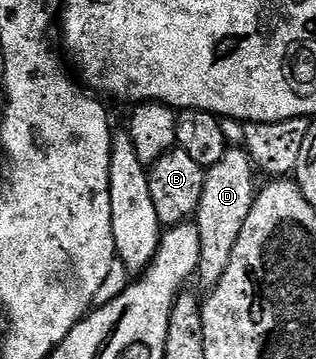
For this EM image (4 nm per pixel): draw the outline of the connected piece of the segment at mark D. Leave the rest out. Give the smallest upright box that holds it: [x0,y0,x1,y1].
[196,147,256,290]

